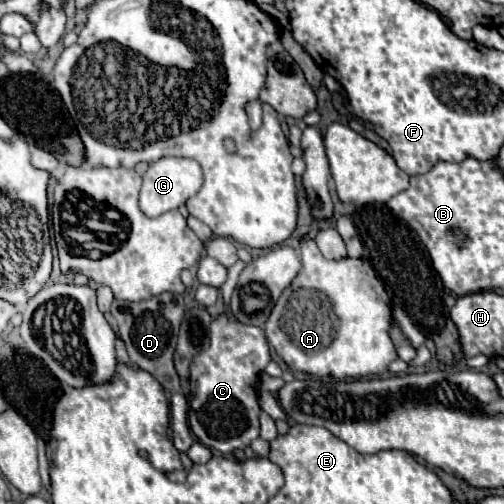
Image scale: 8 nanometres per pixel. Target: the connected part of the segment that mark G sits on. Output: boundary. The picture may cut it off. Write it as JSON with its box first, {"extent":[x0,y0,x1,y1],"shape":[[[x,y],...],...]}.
{"extent":[139,158,203,218],"shape":[[[161,158],[157,162],[153,162],[149,166],[149,170],[143,174],[143,186],[141,186],[141,194],[139,194],[139,208],[145,216],[149,218],[157,218],[169,210],[179,208],[181,204],[185,204],[191,196],[197,194],[197,190],[201,188],[203,182],[203,172],[201,166],[189,158]]]}

